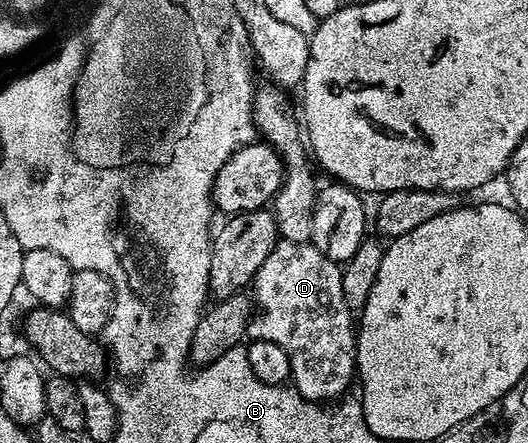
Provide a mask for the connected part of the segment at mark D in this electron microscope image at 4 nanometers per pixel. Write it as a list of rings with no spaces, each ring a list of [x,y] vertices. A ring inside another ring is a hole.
[[[281,240],[251,283],[255,309],[249,320],[248,337],[279,344],[287,352],[287,360],[291,360],[292,389],[298,390],[307,401],[318,404],[340,399],[344,395],[341,393],[355,382],[355,314],[343,298],[341,273],[338,263],[327,260],[310,243]]]

